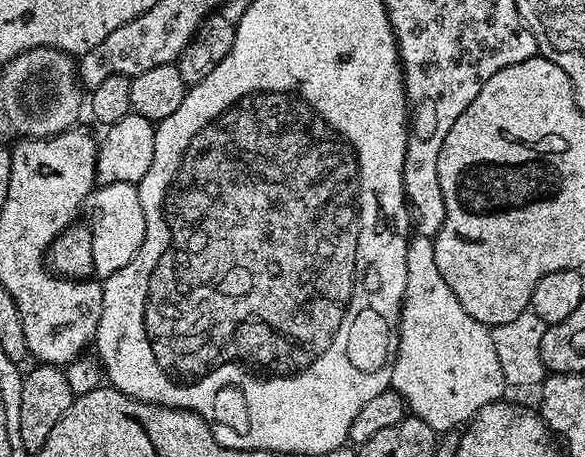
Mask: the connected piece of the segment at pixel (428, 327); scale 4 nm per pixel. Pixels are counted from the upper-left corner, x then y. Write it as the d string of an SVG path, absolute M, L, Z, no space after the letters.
M413 234L406 249L406 293L400 310L400 344L396 350L391 385L391 390L404 400L405 408L415 418L426 421L430 429L438 433L452 433L463 428L487 403L503 400L505 382L491 335L489 328L474 321L474 317L458 305L458 297L454 297L442 273L438 273L432 239Z

